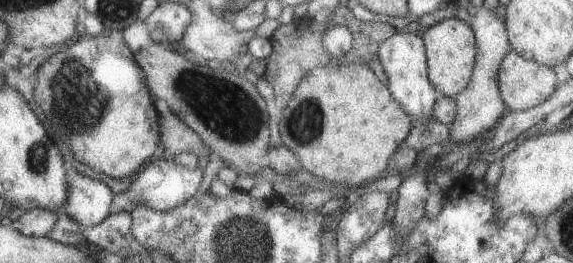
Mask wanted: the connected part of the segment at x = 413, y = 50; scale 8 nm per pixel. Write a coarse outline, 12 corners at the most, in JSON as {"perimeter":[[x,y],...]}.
{"perimeter":[[396,29],[380,43],[386,86],[429,123],[443,95],[428,80],[422,37]]}

